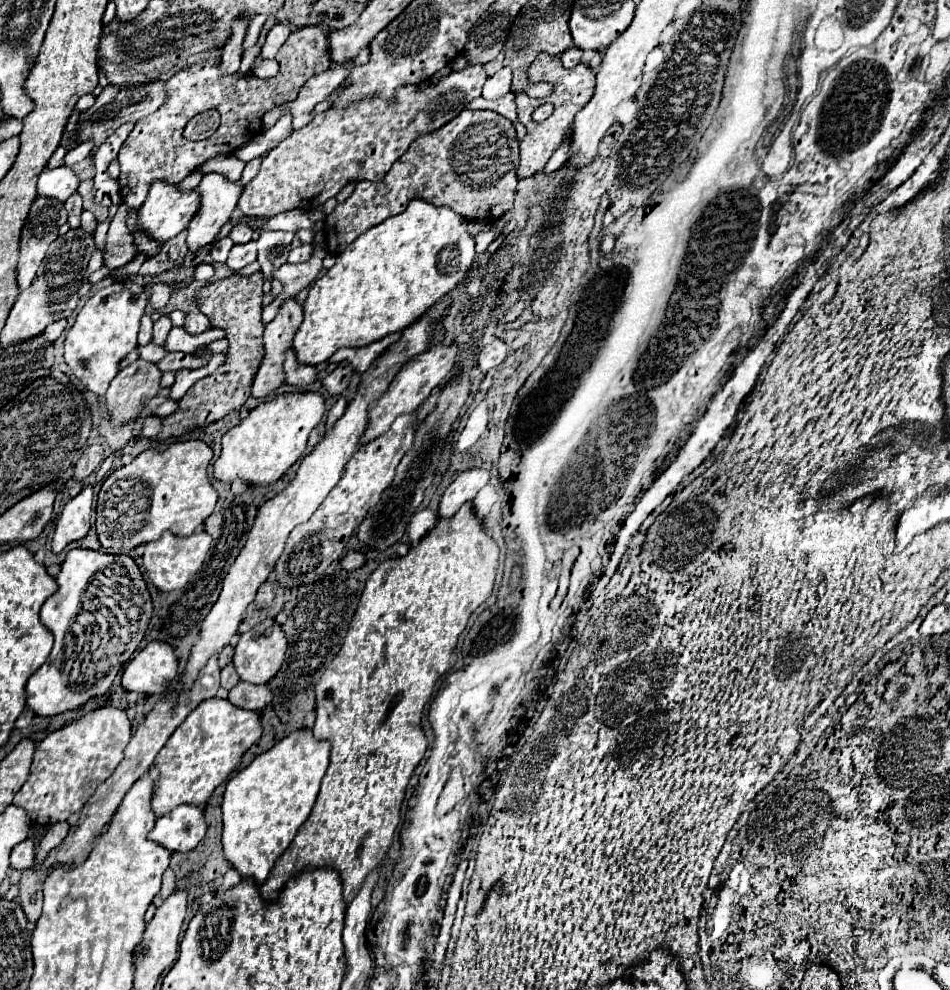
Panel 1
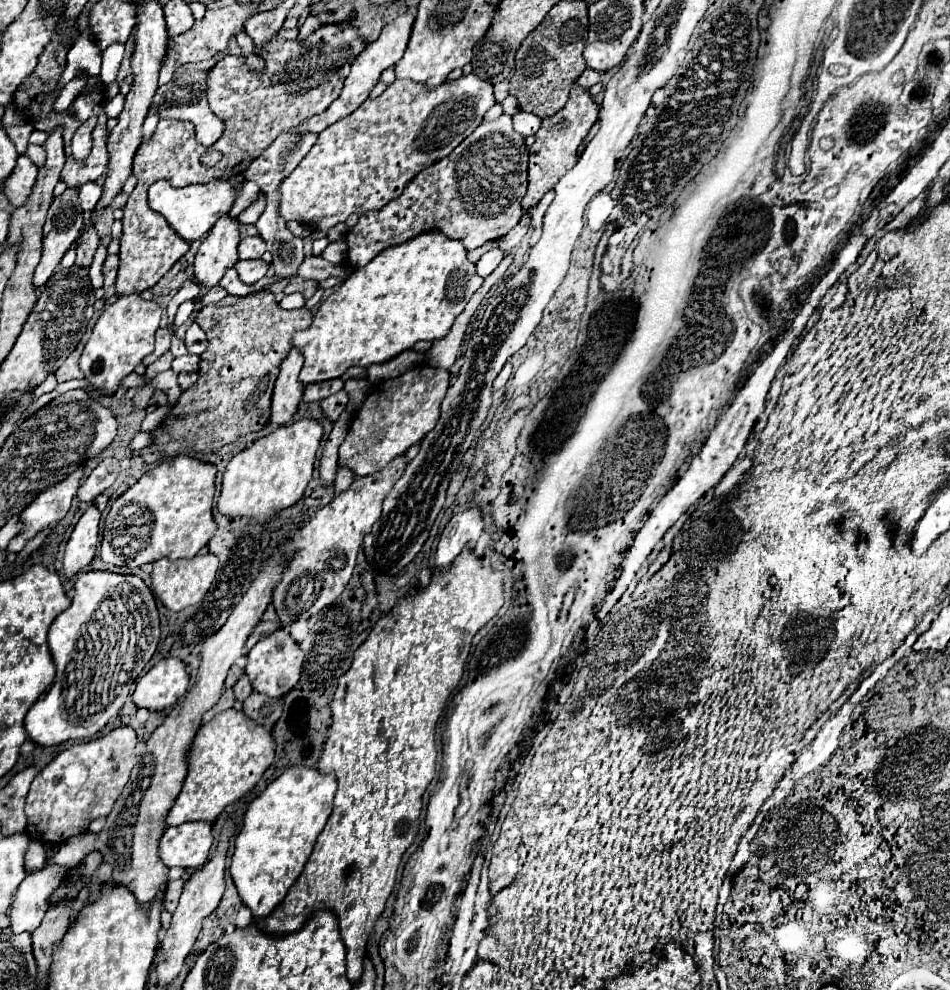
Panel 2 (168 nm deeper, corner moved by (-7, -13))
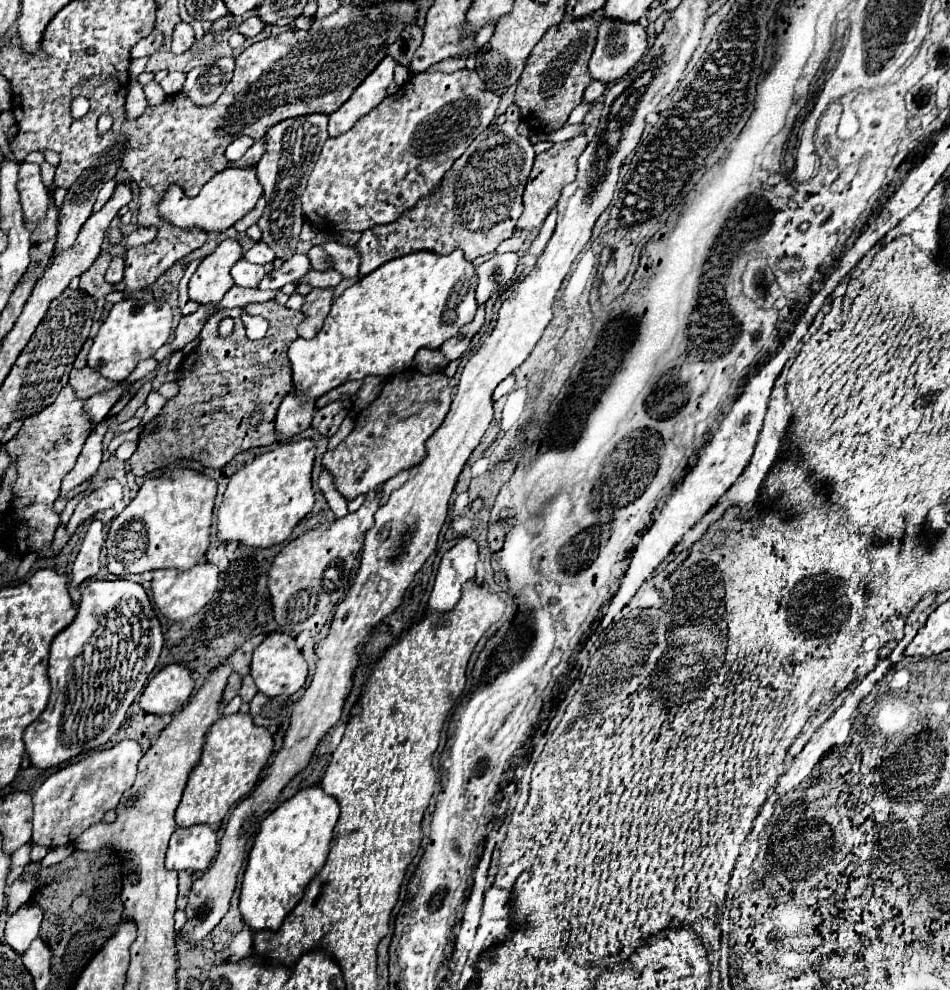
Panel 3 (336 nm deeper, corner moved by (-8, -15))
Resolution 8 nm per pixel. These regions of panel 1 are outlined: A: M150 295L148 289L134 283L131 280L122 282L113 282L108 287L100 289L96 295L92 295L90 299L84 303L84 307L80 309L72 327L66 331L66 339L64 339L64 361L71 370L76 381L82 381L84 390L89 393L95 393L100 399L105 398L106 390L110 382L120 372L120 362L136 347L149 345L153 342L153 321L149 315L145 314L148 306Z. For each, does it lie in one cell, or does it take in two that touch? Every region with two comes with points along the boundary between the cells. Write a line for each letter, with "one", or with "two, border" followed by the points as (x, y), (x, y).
A: two, border (144, 313), (139, 320), (136, 335), (137, 344)

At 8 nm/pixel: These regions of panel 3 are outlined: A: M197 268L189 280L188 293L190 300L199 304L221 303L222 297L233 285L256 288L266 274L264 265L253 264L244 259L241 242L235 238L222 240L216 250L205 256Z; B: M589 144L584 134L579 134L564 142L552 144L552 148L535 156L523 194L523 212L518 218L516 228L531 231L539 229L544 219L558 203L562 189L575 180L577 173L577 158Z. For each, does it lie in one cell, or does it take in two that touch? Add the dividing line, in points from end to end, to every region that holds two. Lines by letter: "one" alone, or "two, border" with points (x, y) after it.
A: two, border (243, 257), (230, 269), (235, 284)
B: one

